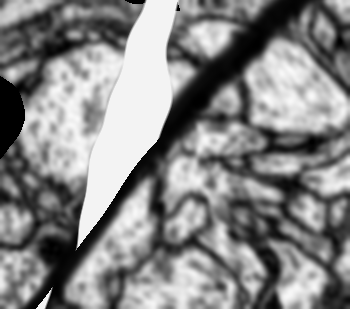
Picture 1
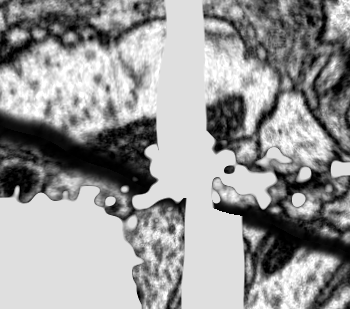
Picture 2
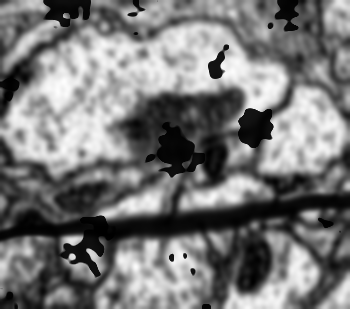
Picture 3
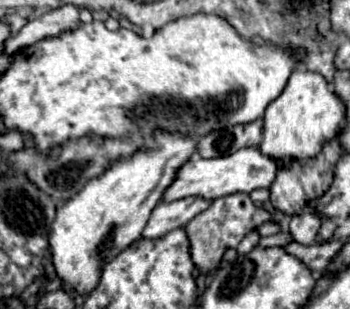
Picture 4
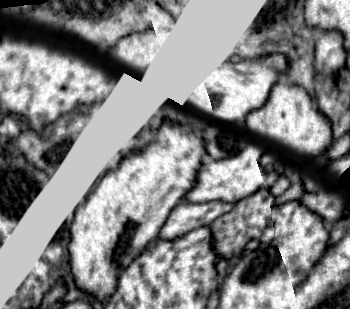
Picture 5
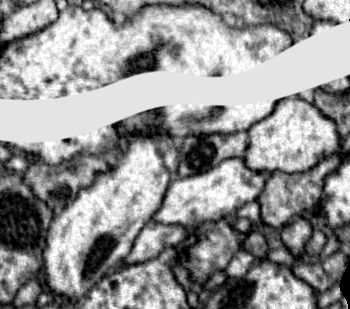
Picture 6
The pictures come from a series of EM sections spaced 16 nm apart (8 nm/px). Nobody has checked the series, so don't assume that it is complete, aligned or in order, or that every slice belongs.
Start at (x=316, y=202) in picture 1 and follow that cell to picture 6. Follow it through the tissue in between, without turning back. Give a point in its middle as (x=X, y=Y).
(x=295, y=235)

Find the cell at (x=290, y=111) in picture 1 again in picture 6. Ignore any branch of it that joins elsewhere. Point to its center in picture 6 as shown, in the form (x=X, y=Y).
(x=297, y=135)

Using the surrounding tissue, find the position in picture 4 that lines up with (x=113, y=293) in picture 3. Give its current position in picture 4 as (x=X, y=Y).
(x=103, y=307)

